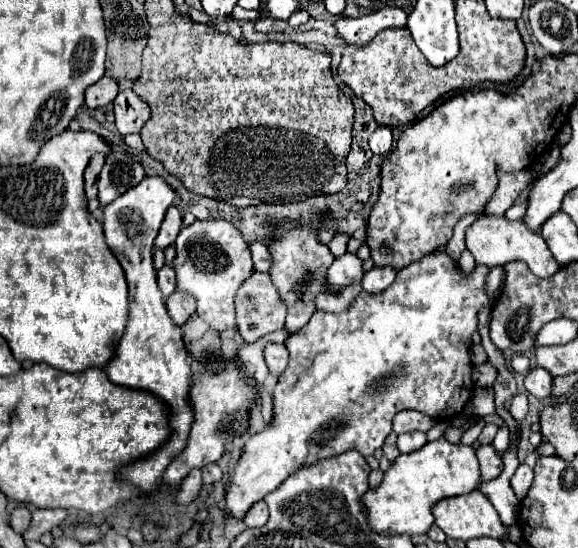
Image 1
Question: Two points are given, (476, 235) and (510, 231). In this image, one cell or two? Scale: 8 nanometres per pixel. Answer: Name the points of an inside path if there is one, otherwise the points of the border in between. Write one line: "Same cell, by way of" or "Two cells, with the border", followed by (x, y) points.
Same cell, by way of (493, 235)

